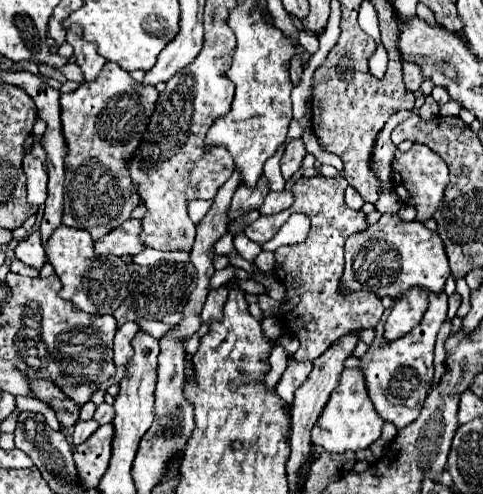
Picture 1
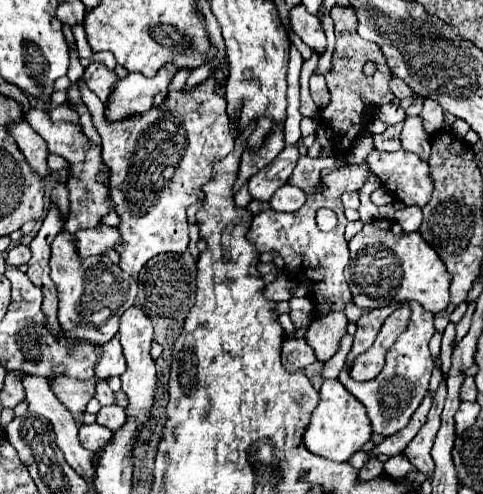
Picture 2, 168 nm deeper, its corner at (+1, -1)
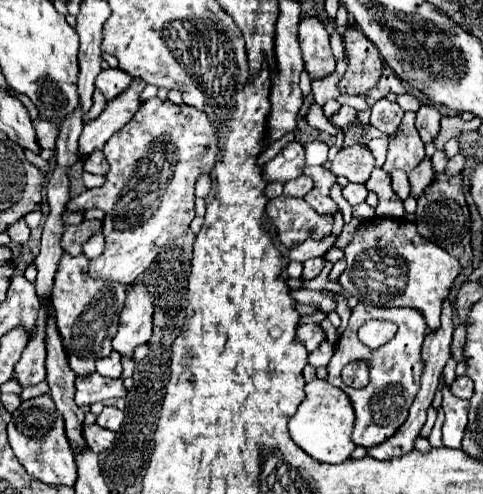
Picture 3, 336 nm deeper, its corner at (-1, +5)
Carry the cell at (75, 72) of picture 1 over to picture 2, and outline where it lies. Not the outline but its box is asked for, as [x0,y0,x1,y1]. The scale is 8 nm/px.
[77,66,233,274]

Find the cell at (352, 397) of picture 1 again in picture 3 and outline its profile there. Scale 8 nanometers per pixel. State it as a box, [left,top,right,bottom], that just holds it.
[289,378,355,464]

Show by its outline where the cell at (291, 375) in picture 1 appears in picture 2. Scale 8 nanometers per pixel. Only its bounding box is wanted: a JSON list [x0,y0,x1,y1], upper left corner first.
[281,338,317,372]

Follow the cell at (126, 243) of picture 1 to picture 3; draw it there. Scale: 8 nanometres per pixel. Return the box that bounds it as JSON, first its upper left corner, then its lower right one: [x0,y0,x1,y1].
[61,220,101,256]

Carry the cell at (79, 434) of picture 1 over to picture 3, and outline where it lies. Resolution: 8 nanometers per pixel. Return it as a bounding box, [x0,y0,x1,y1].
[83,424,115,452]

